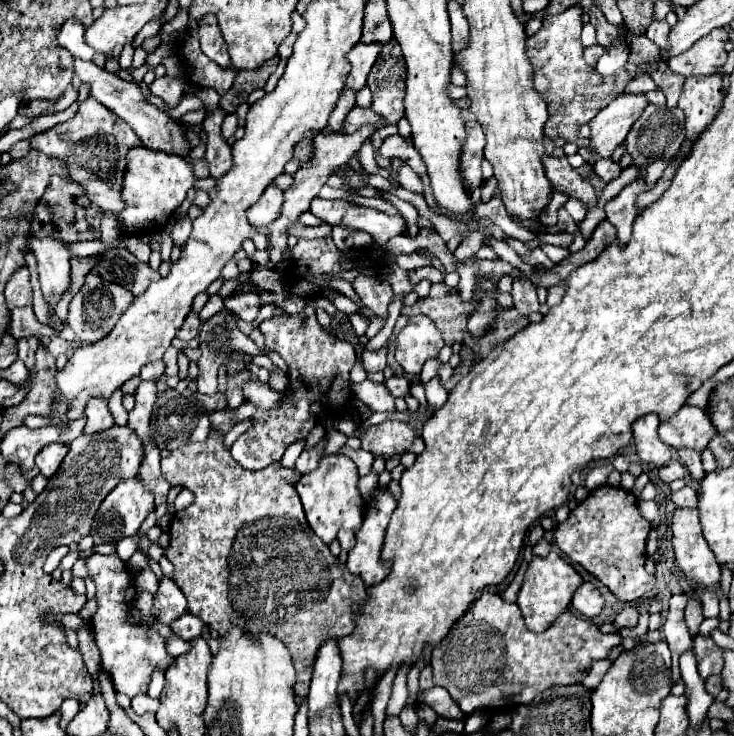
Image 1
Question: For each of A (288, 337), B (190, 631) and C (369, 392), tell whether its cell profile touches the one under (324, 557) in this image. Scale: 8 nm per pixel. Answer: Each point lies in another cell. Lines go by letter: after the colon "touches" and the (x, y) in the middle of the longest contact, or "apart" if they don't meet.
A: touches (249, 468)
B: touches (197, 617)
C: apart

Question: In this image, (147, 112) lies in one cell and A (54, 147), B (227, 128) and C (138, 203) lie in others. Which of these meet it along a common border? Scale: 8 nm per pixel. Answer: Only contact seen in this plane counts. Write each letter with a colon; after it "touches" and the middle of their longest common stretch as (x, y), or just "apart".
A: touches (107, 108)
B: apart
C: touches (163, 151)

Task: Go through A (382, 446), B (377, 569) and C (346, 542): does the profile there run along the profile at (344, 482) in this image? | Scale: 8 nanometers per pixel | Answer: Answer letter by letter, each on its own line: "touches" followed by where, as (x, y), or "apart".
A: apart
B: touches (363, 517)
C: touches (346, 528)

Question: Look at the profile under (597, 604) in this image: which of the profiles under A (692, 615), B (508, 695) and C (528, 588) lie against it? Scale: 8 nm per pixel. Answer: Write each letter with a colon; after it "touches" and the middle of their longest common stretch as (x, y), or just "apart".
A: apart
B: touches (580, 614)
C: touches (574, 593)

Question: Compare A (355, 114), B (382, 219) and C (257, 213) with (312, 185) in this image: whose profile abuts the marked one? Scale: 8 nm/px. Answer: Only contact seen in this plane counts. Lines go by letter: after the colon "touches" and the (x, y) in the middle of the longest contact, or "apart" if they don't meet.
A: touches (360, 127)
B: touches (311, 202)
C: touches (280, 210)

